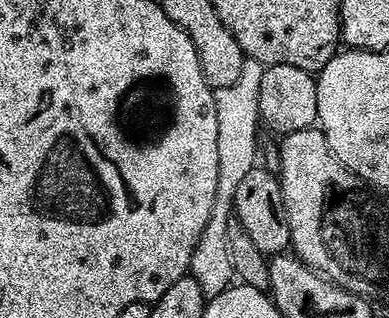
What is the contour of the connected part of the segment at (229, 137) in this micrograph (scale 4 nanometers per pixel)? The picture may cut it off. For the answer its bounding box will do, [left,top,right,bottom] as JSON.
[189,59,264,296]

